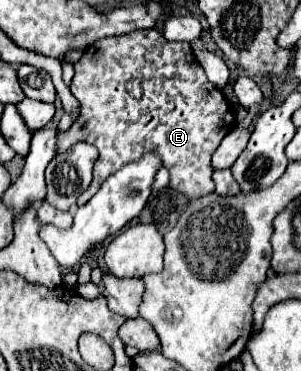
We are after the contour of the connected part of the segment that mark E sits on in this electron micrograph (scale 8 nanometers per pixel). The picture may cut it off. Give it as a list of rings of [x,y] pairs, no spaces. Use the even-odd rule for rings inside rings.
[[[136,29],[124,35],[104,37],[86,47],[80,61],[74,63],[74,71],[70,91],[80,101],[80,117],[74,121],[70,131],[59,131],[56,156],[65,153],[76,141],[88,141],[100,153],[93,168],[92,183],[80,195],[78,205],[86,203],[108,175],[124,165],[130,165],[132,161],[138,161],[138,157],[144,157],[144,153],[156,153],[160,157],[162,167],[170,171],[168,187],[182,193],[190,201],[214,191],[210,157],[220,145],[222,137],[234,129],[236,117],[222,91],[208,81],[202,65],[196,63],[188,43],[170,43],[158,29]],[[130,87],[138,87],[140,93],[134,95]]]

